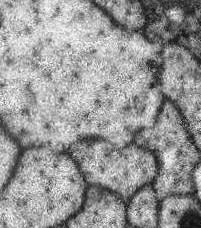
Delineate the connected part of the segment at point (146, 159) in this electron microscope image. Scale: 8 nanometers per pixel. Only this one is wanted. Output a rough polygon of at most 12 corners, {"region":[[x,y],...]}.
{"region":[[83,140],[69,156],[87,186],[125,203],[159,170],[155,155],[134,142],[116,149]]}

